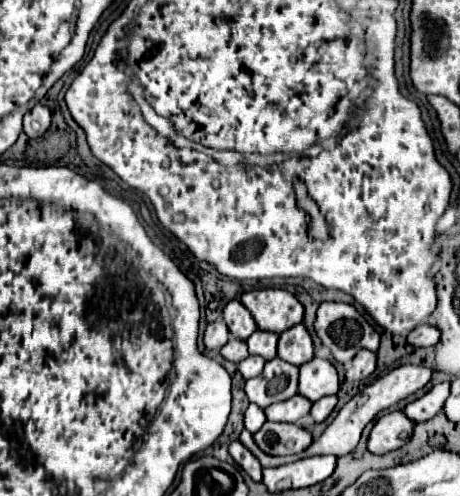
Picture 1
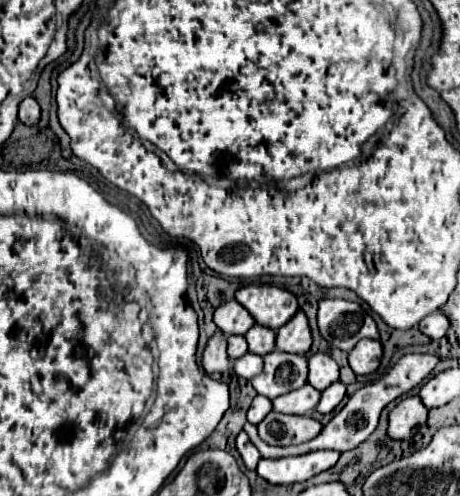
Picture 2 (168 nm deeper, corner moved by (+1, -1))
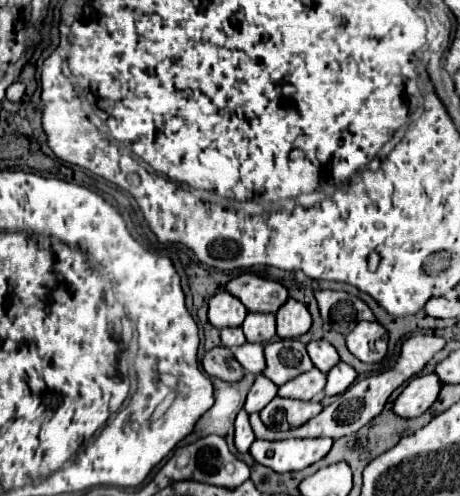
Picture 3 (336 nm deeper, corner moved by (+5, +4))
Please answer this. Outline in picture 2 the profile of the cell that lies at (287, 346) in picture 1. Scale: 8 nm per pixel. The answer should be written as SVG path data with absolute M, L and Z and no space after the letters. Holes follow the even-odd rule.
M297 311L291 321L277 331L277 349L289 353L307 353L311 347L311 329L303 311Z

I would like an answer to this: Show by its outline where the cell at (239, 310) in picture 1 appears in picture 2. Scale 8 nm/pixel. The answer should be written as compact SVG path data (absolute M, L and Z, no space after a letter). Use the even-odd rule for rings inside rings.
M227 301L215 309L215 325L225 335L245 335L253 327L253 317L237 301Z

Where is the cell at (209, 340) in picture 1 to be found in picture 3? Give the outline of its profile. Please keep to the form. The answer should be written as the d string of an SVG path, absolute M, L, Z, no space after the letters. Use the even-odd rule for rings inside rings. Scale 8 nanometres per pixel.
M225 346L207 350L201 358L201 364L209 376L215 376L215 378L221 378L227 382L235 382L243 376L243 368L233 358L233 352Z

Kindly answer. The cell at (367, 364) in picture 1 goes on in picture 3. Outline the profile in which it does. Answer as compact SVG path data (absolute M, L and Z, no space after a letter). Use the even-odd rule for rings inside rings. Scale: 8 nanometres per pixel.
M359 322L347 336L349 352L365 364L381 362L387 354L387 332L377 322Z

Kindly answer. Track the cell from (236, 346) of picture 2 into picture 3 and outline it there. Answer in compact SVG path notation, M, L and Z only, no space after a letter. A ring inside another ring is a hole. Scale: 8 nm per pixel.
M225 328L221 330L221 344L227 348L237 348L241 344L245 344L245 336L241 328Z

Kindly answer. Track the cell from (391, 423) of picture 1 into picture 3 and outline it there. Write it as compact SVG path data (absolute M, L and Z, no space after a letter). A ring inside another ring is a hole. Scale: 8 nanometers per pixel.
M435 374L417 376L397 396L393 404L393 412L397 412L397 416L401 418L417 418L437 400L439 390L441 390L441 384Z

